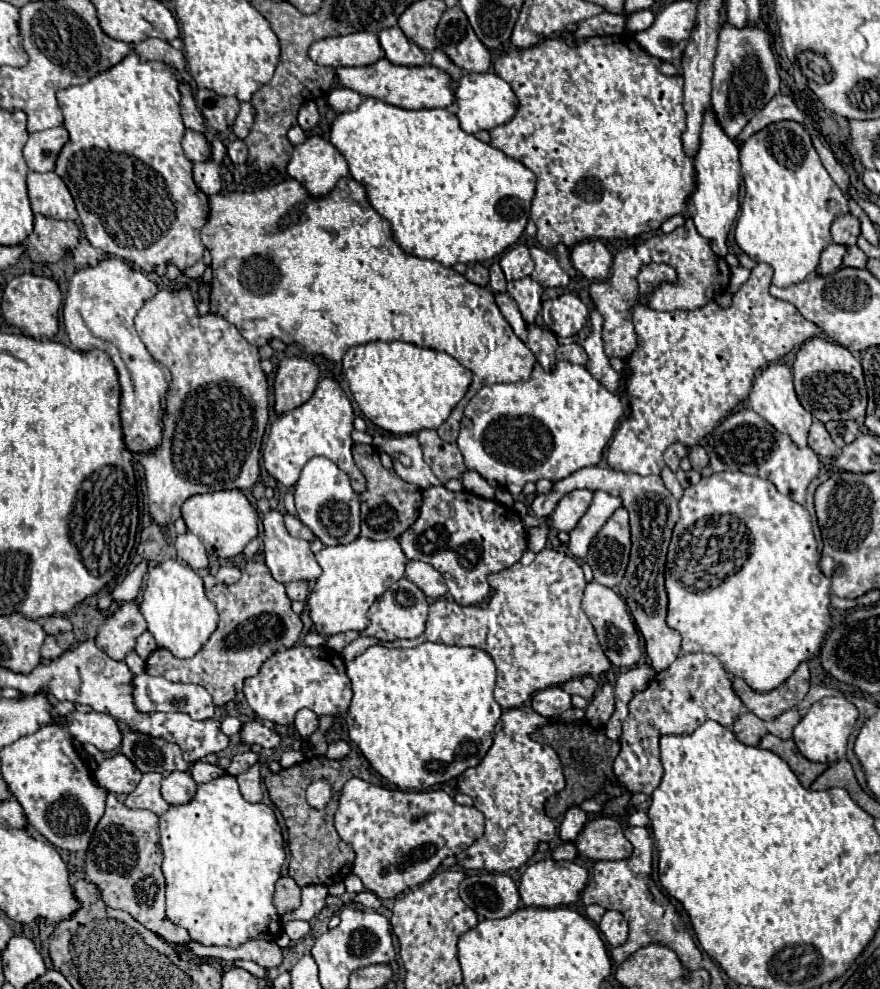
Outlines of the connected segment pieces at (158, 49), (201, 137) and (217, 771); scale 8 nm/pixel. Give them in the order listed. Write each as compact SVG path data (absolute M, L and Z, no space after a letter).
M147 38L147 40L139 42L139 44L135 44L133 50L139 54L141 62L143 62L143 58L145 60L161 60L161 62L165 62L167 66L171 66L177 72L185 70L183 52L171 48L167 42L159 40L159 38Z
M185 130L185 136L181 140L181 146L185 150L185 156L191 162L203 162L209 158L209 144L203 132L195 132L195 130Z
M195 762L193 768L191 768L191 776L197 784L203 784L203 782L209 782L217 776L223 776L225 770L221 770L219 766L215 764L207 764L207 762Z

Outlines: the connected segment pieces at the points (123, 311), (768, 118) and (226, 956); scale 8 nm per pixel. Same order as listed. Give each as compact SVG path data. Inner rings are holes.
M107 258L93 268L79 270L71 278L65 296L65 306L77 310L83 316L93 336L107 340L119 348L119 354L131 374L135 386L135 406L131 412L121 416L121 426L123 426L125 446L129 452L135 454L157 450L163 438L163 430L159 426L159 412L161 412L161 398L165 396L169 384L165 380L161 364L151 360L151 354L147 352L145 344L141 342L133 326L133 318L143 308L145 300L151 300L157 294L157 290L159 288L155 286L155 282L149 280L145 272L135 270L133 266L129 266L119 258Z
M777 94L769 100L769 104L751 118L751 122L747 124L747 128L743 128L737 144L741 144L743 140L747 140L751 134L755 134L757 130L773 124L773 122L781 122L781 120L795 120L799 124L803 124L803 114L799 112L799 108L795 106L795 102L785 96L785 94Z
M251 940L239 948L221 948L221 946L203 946L189 942L187 946L189 952L193 952L199 958L219 958L223 962L233 962L233 960L253 960L261 968L275 968L281 964L281 948L271 940Z

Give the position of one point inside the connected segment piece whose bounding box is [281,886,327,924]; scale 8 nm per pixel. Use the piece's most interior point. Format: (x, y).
(311, 905)

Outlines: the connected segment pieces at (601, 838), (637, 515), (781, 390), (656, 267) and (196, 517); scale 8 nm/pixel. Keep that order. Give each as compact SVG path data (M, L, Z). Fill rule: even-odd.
M595 818L577 836L577 850L591 860L625 860L633 846L625 838L623 828L613 818Z
M589 466L581 468L579 472L559 480L553 484L551 492L537 494L531 502L531 510L539 518L549 518L557 506L557 502L577 488L589 488L589 490L605 490L607 494L619 496L623 500L623 508L629 512L629 524L631 524L631 556L629 566L619 582L617 590L625 598L631 616L639 628L639 632L645 638L645 650L651 660L651 666L655 672L665 670L669 664L675 662L681 650L681 636L667 626L667 592L665 592L665 554L671 540L671 532L675 522L679 520L679 508L677 500L671 496L671 492L665 488L661 476L639 476L633 472L617 472L607 466Z
M769 364L755 380L753 390L749 394L749 406L765 418L771 426L775 426L779 432L791 436L791 440L799 446L807 446L807 432L813 422L813 416L799 404L793 388L793 376L791 368L785 364Z
M649 264L643 266L639 274L639 290L651 292L661 282L675 282L675 270L667 264Z
M219 490L209 494L191 496L181 508L187 530L201 538L209 556L233 558L243 552L243 548L257 536L259 516L251 502L241 490Z

